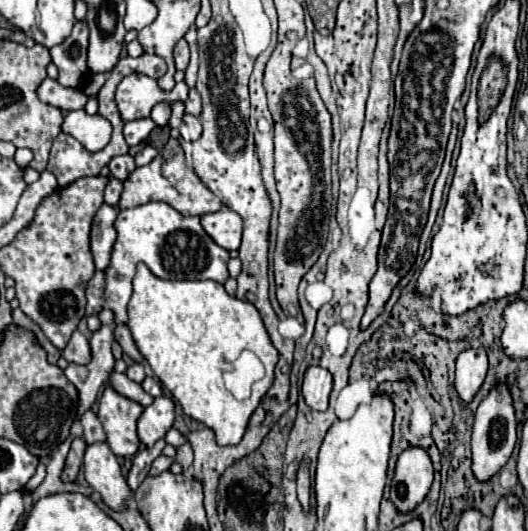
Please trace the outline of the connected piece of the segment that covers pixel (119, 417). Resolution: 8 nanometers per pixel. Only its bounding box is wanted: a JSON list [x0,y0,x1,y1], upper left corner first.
[98,386,142,456]

